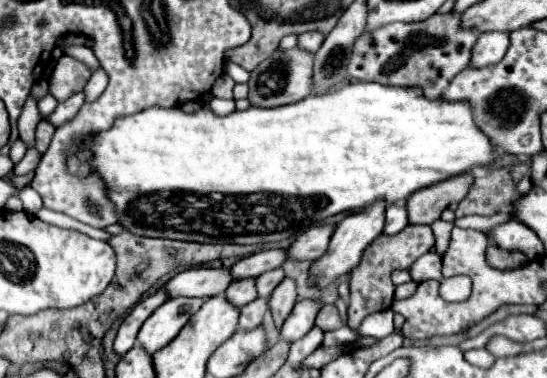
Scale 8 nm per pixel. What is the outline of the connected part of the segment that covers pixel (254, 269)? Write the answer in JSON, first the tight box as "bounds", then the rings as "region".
{"bounds":[230,251,286,279],"region":[[[260,251],[260,253],[254,253],[250,257],[244,257],[244,259],[236,261],[230,267],[230,275],[232,275],[232,279],[258,277],[266,271],[272,271],[272,269],[280,267],[284,261],[286,261],[284,251]]]}

